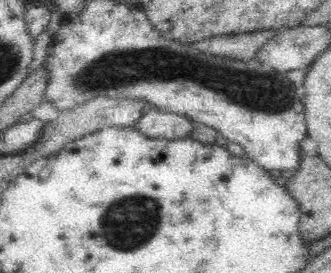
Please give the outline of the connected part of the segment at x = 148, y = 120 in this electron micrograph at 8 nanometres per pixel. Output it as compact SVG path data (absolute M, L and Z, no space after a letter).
M149 106L142 118L138 119L133 128L148 138L178 140L186 137L195 127L194 122L177 113L164 113L156 107Z

